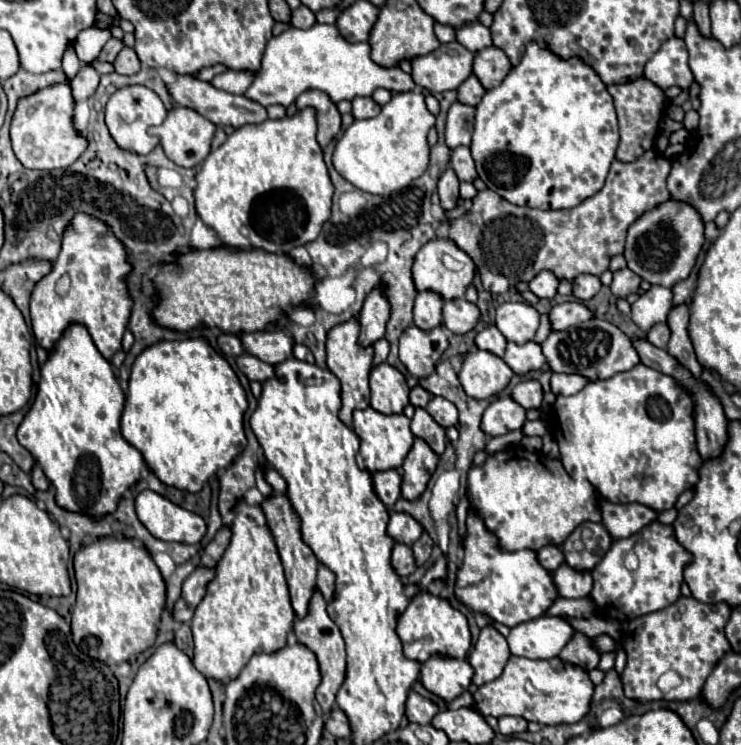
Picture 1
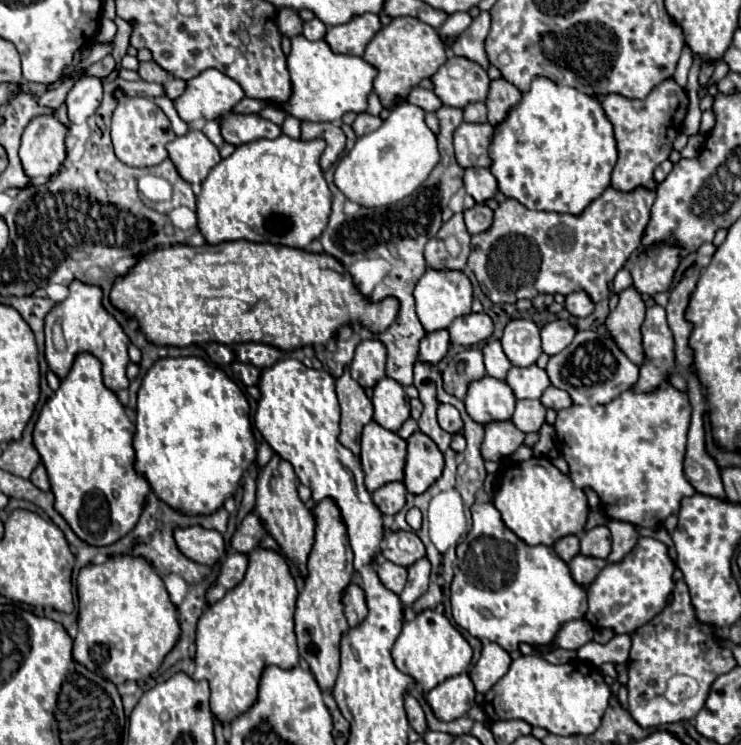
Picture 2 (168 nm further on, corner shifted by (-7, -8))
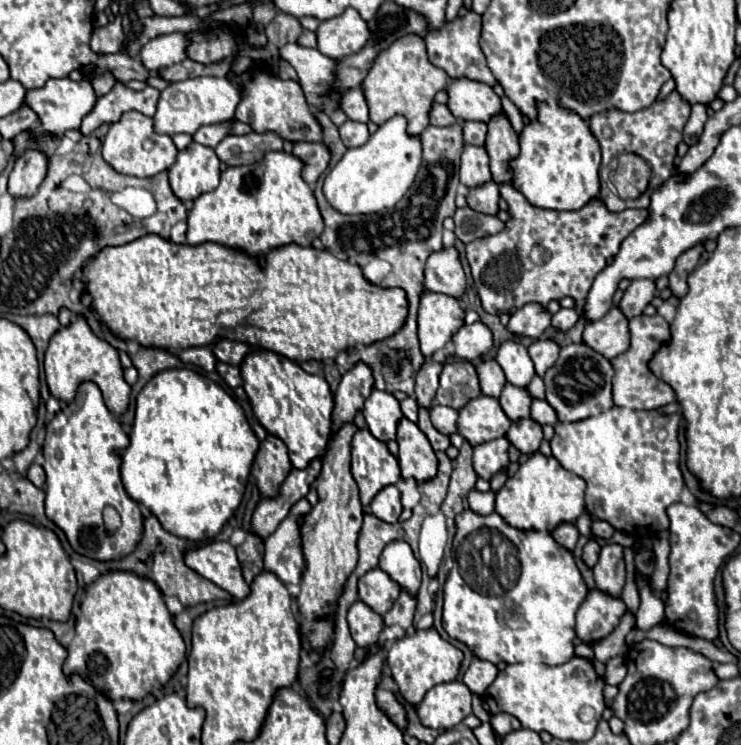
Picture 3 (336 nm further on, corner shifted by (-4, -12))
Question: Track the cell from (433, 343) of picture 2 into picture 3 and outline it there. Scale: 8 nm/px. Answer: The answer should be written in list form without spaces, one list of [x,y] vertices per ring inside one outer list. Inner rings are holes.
[[[424,362],[424,366],[420,368],[420,372],[416,376],[416,400],[422,408],[432,408],[432,400],[434,400],[436,388],[438,388],[440,370],[442,370],[440,364]]]

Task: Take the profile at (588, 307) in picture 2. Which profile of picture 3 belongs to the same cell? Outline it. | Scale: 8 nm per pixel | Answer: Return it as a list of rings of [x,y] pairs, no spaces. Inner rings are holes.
[[[560,308],[556,314],[552,314],[552,326],[556,330],[566,332],[568,328],[572,328],[578,322],[578,312],[572,308]]]

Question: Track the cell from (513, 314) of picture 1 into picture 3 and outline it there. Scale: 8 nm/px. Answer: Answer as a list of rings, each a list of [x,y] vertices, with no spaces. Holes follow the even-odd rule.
[[[504,342],[496,354],[496,362],[502,366],[506,380],[512,386],[526,388],[530,384],[534,376],[534,364],[530,364],[530,356],[520,342]]]

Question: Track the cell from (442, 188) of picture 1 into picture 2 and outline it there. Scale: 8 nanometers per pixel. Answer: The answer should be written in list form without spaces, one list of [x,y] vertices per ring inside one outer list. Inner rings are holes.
[[[457,212],[447,222],[443,222],[441,230],[425,244],[425,260],[429,268],[465,270],[467,256],[469,232],[465,228],[463,212]]]

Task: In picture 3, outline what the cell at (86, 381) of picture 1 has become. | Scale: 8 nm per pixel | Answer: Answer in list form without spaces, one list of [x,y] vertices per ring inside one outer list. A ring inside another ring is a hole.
[[[86,382],[78,388],[78,394],[74,398],[78,404],[68,404],[64,406],[64,410],[48,424],[46,428],[46,440],[42,446],[42,454],[46,458],[44,462],[44,470],[46,470],[46,484],[44,484],[44,492],[46,492],[46,516],[48,520],[52,520],[68,538],[70,546],[88,558],[94,560],[118,560],[128,556],[136,544],[142,538],[142,512],[140,512],[140,504],[134,502],[120,480],[120,464],[122,458],[118,454],[118,450],[126,450],[128,448],[128,434],[122,430],[120,422],[112,416],[112,412],[106,408],[104,398],[100,388],[94,382]],[[106,506],[114,506],[116,512],[122,518],[122,526],[116,532],[108,532],[102,520],[102,510]]]

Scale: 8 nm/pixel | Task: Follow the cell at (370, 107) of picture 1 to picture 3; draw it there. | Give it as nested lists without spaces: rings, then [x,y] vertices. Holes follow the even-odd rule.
[[[346,120],[342,126],[338,126],[338,132],[340,132],[340,138],[346,148],[358,148],[370,136],[368,126],[362,122],[354,122],[354,120]]]

